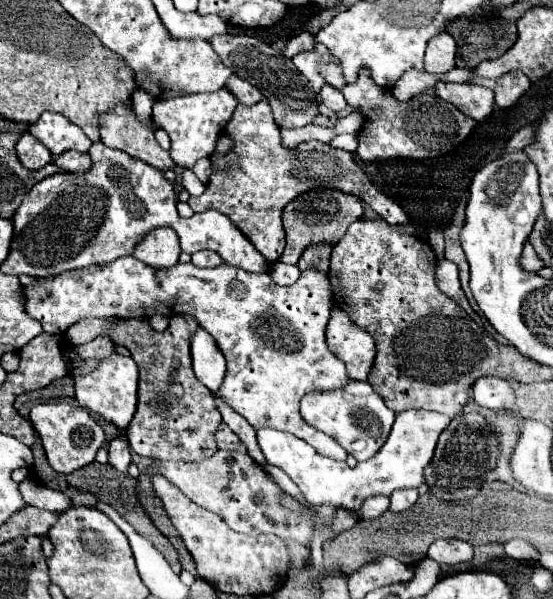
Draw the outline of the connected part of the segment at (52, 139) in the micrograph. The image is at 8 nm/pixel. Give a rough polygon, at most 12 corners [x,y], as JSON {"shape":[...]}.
{"shape":[[43,113],[27,131],[53,155],[93,145],[81,127]]}

